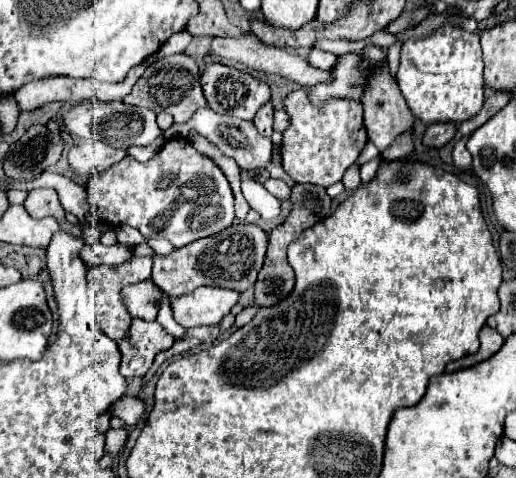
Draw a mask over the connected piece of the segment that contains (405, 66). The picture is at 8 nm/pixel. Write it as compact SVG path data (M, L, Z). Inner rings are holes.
M445 25L427 39L407 39L401 49L397 85L417 119L431 123L463 123L483 107L483 53L479 33Z

